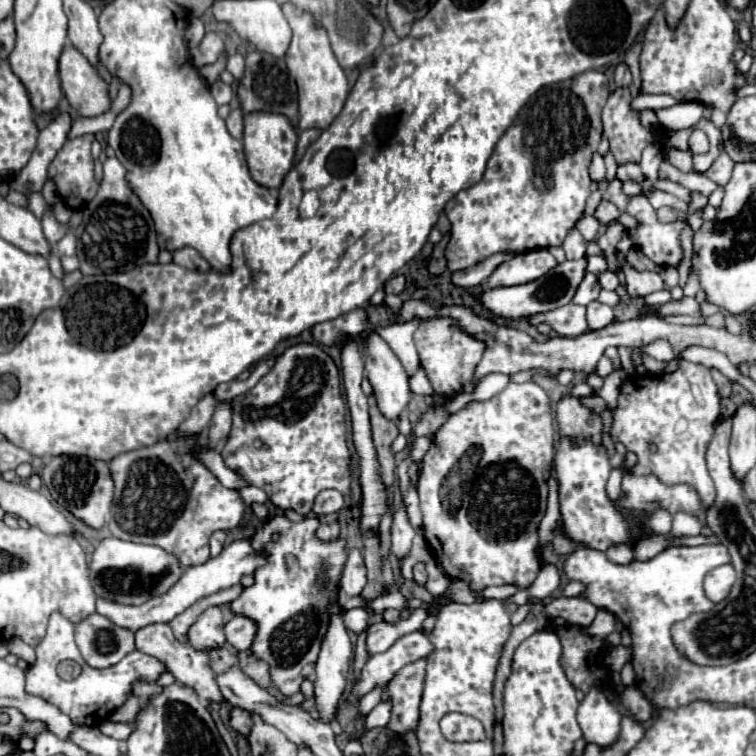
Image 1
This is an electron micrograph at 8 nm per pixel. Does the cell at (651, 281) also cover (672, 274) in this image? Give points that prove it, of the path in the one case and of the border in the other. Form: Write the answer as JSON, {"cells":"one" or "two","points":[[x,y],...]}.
{"cells":"two","points":[[659,272],[662,276],[662,279],[664,280],[664,283],[666,284],[666,288]]}

